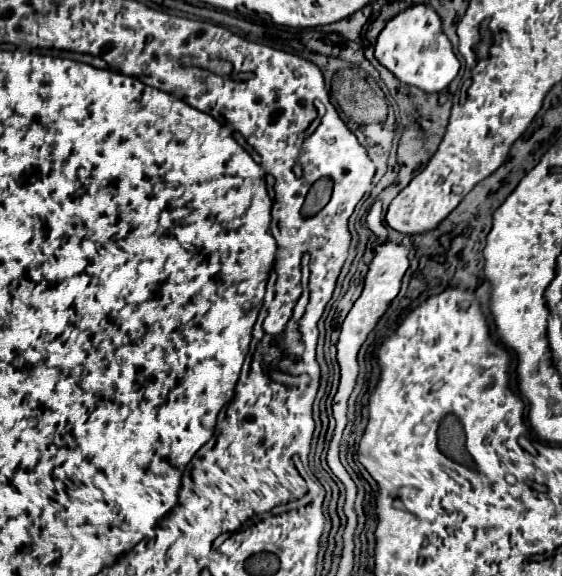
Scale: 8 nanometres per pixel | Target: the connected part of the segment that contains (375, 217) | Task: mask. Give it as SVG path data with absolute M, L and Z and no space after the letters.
M379 200L373 204L373 208L371 208L369 216L367 216L367 226L369 226L381 240L387 236L387 230L385 230L385 226L383 226L383 218L381 218L381 202L379 202Z

